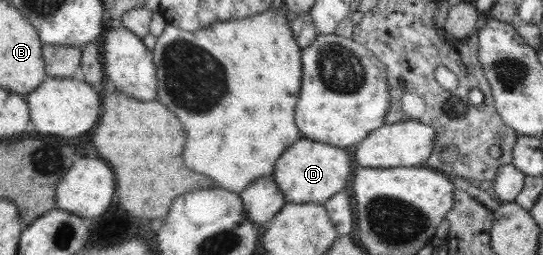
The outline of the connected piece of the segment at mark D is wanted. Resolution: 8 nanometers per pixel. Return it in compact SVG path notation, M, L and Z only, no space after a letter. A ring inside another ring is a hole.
M301 138L286 148L275 161L271 176L277 183L286 203L324 205L329 198L345 189L351 178L351 172L353 172L353 160L343 148Z

